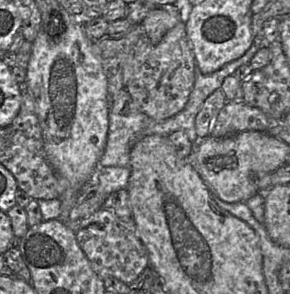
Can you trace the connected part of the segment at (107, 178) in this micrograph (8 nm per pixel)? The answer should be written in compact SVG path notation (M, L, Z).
M263 29L259 32L252 32L253 41L250 48L238 59L224 65L219 70L211 74L203 74L195 63L195 82L189 99L179 113L164 119L155 120L144 113L139 105L133 100L126 89L122 89L117 98L109 108L109 129L104 154L99 162L98 167L98 185L101 193L108 196L120 189L126 189L130 176L130 152L132 146L140 139L153 135L169 136L171 133L183 130L186 132L189 140L193 143L198 135L195 128L195 119L206 98L215 90L222 87L222 83L227 76L233 75L237 68L243 64L249 64L256 52L264 47L269 46L263 35Z

